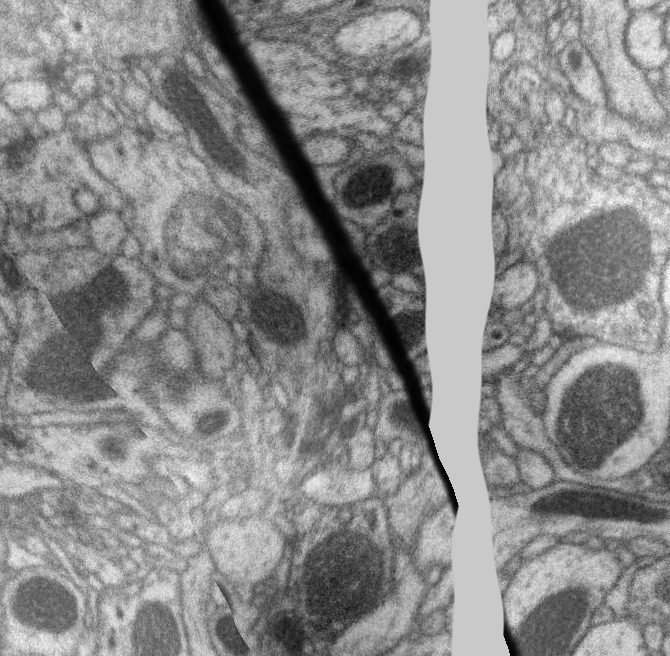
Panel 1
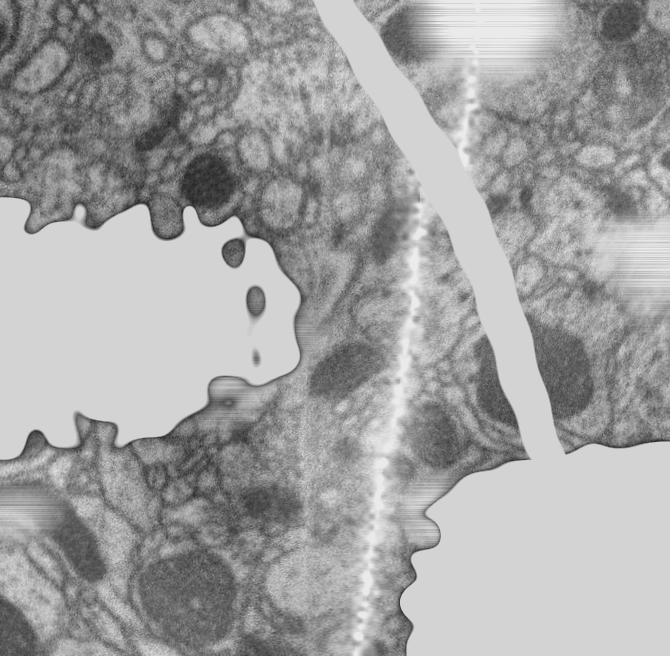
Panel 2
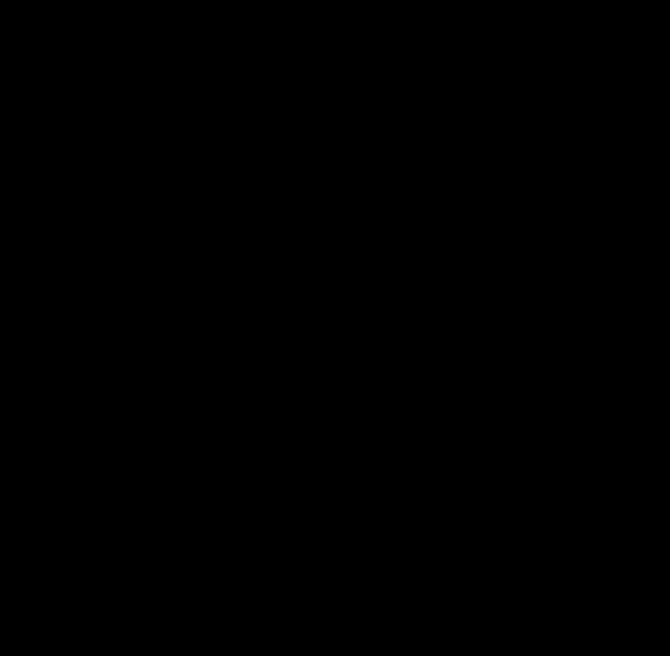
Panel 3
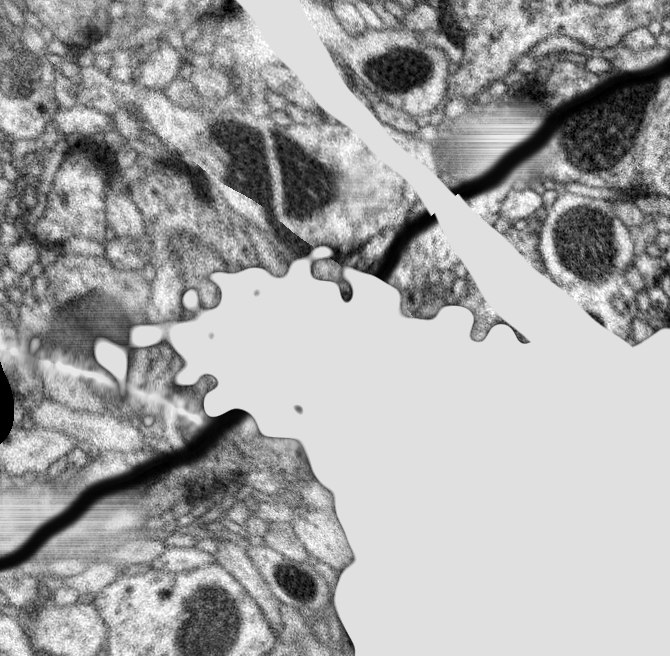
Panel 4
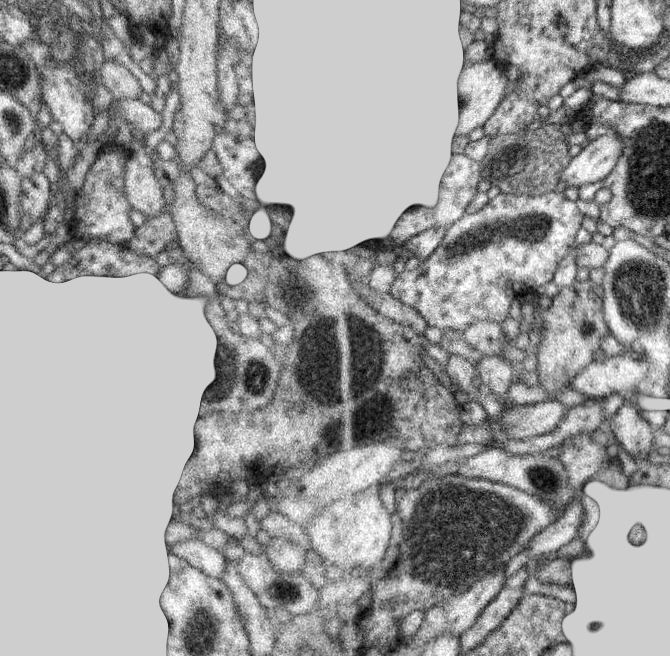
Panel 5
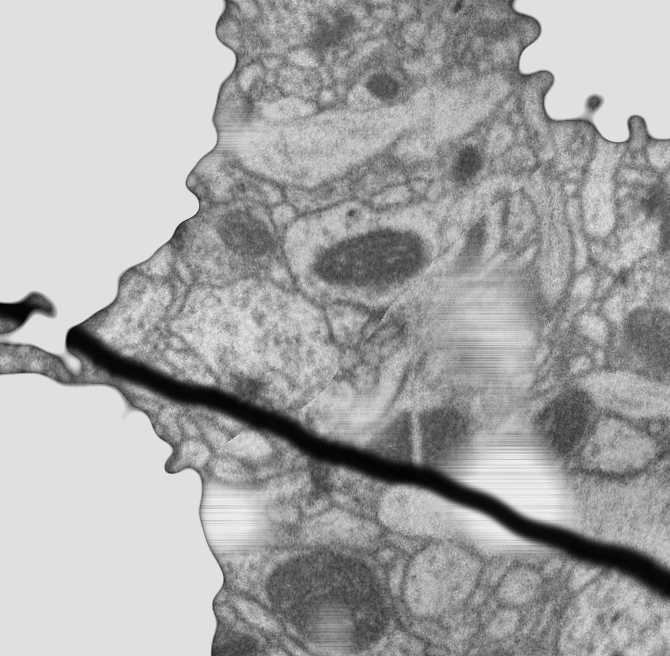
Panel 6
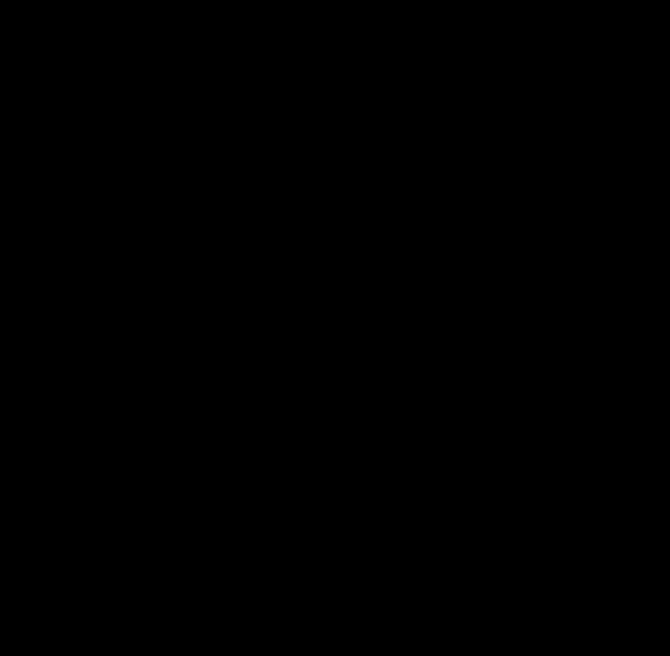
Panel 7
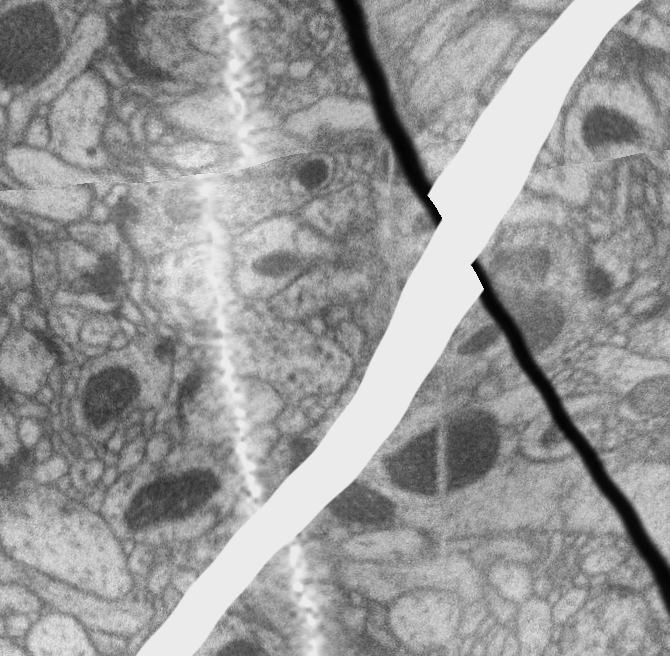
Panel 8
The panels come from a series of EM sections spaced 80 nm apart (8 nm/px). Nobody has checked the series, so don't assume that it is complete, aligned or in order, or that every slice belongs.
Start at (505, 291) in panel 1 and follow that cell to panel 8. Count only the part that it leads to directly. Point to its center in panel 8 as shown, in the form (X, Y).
(61, 198)

